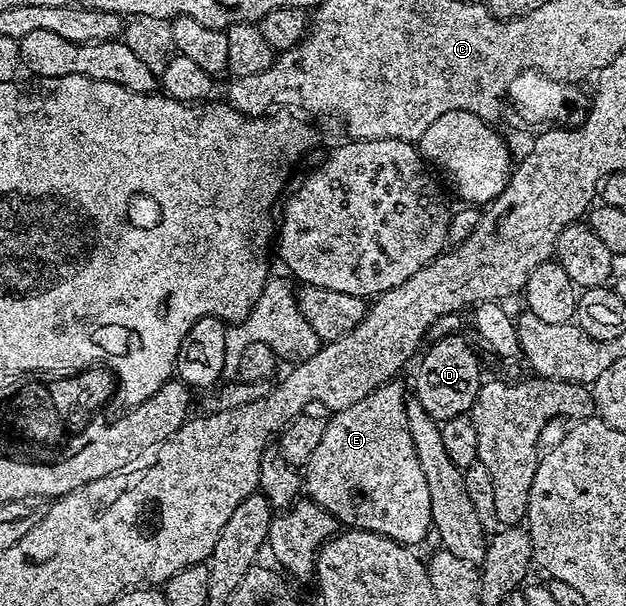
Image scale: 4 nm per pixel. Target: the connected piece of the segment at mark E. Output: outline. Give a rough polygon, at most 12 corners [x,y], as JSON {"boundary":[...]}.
{"boundary":[[400,381],[325,422],[302,483],[345,528],[433,530]]}

